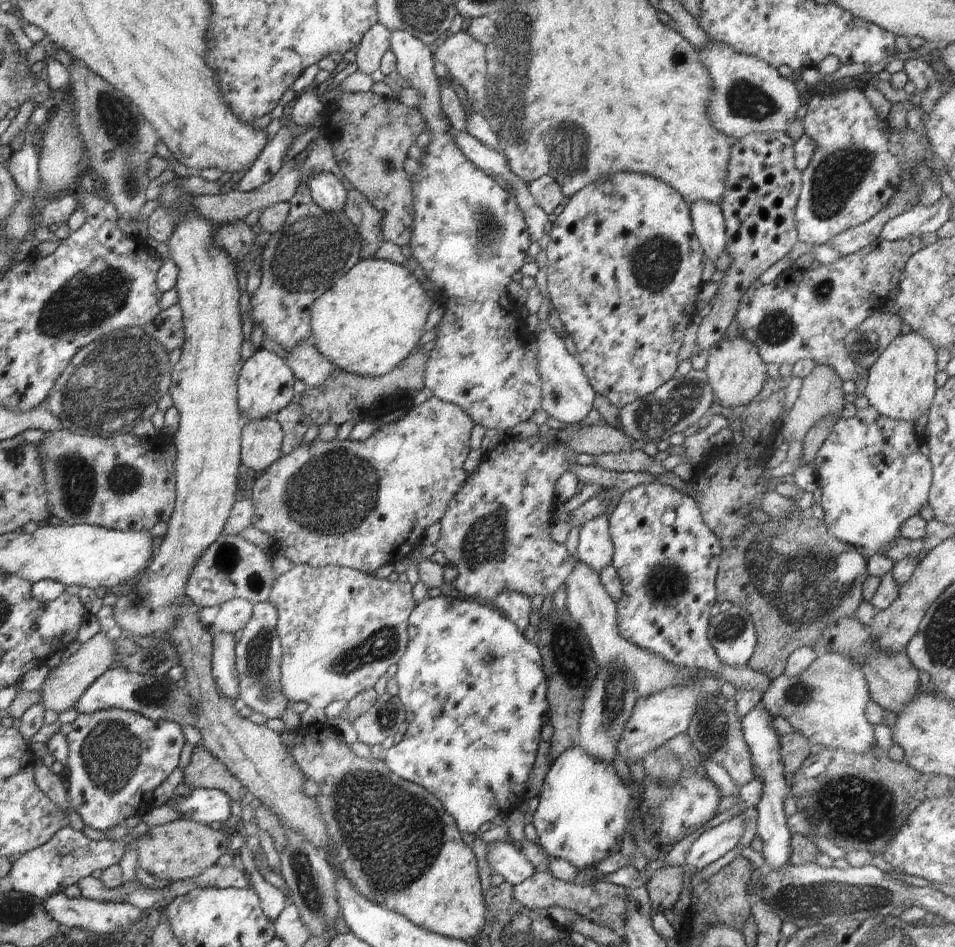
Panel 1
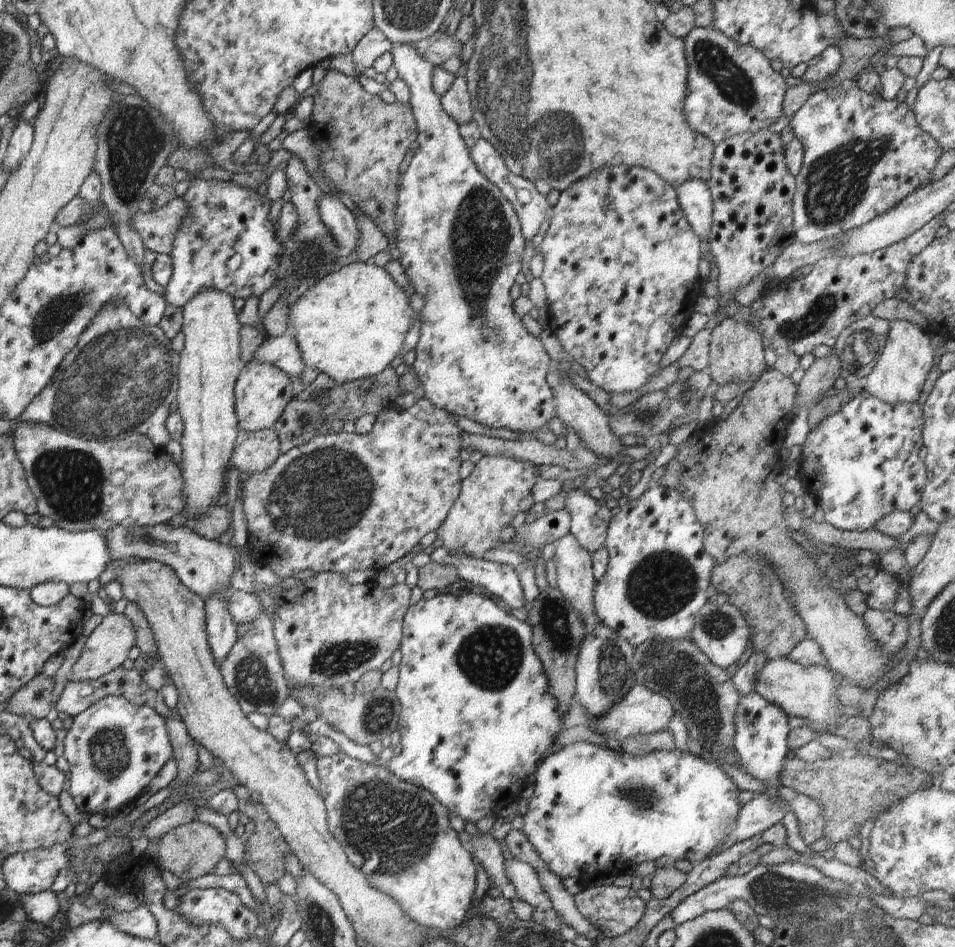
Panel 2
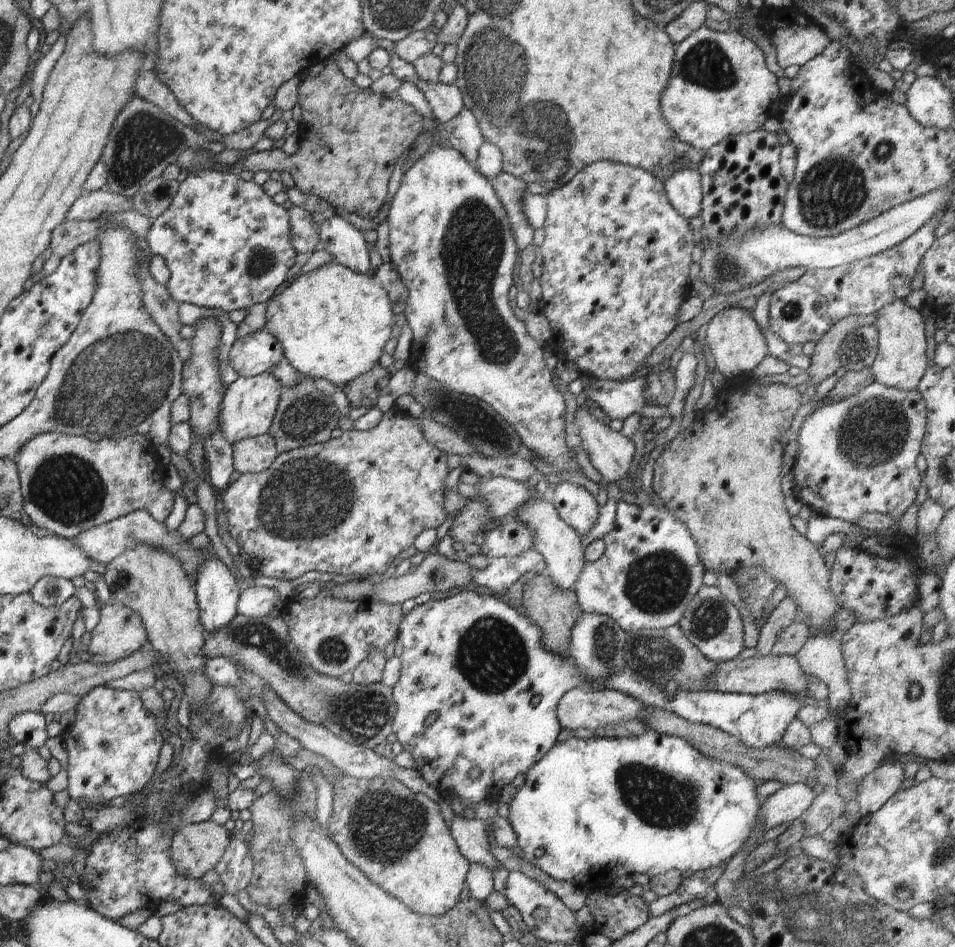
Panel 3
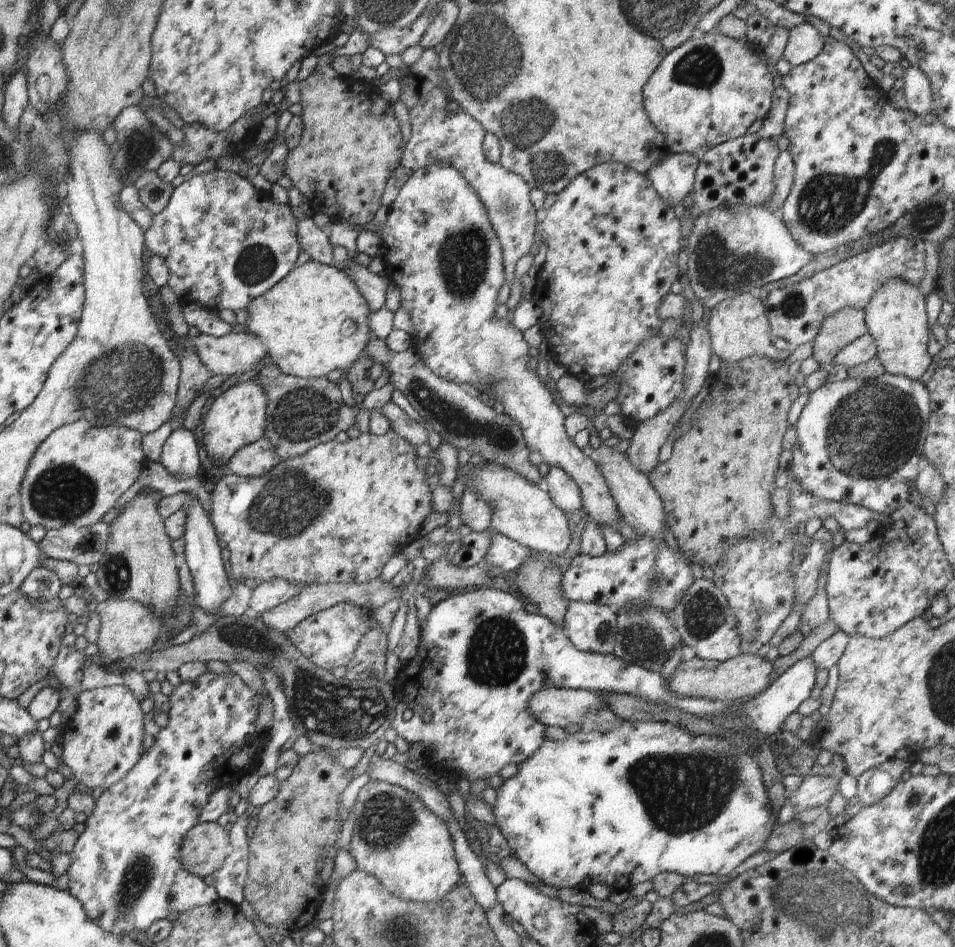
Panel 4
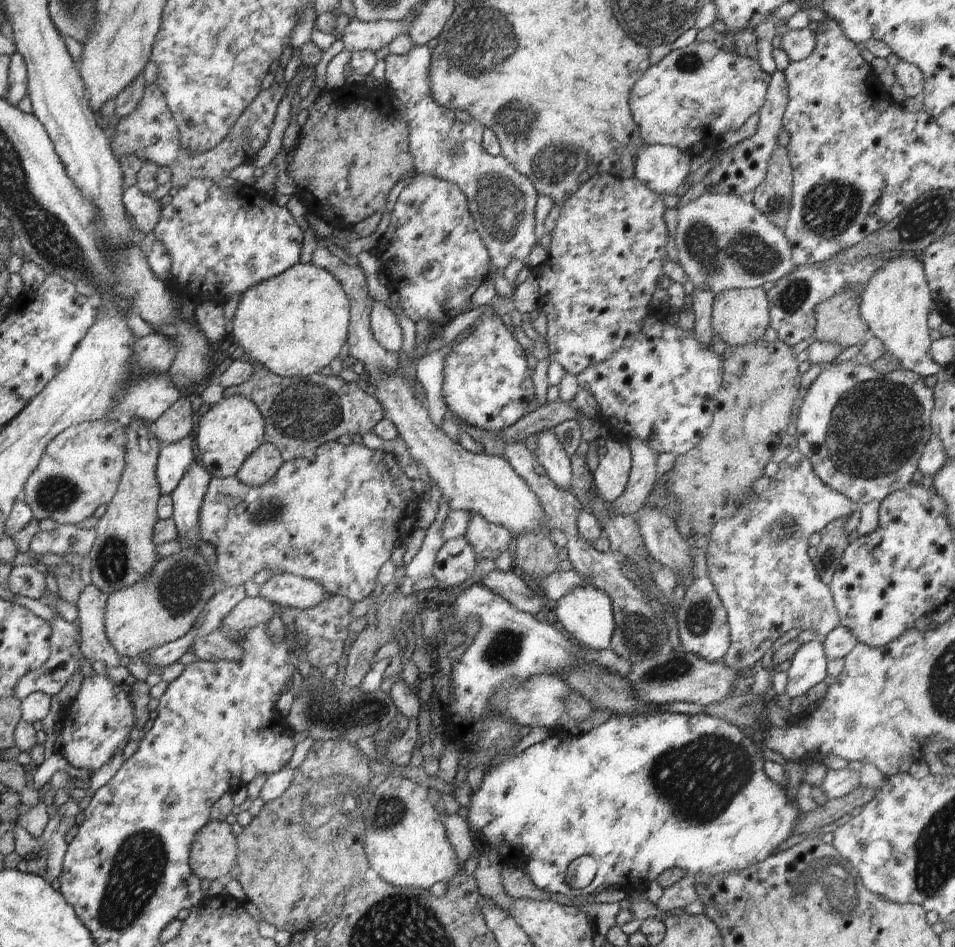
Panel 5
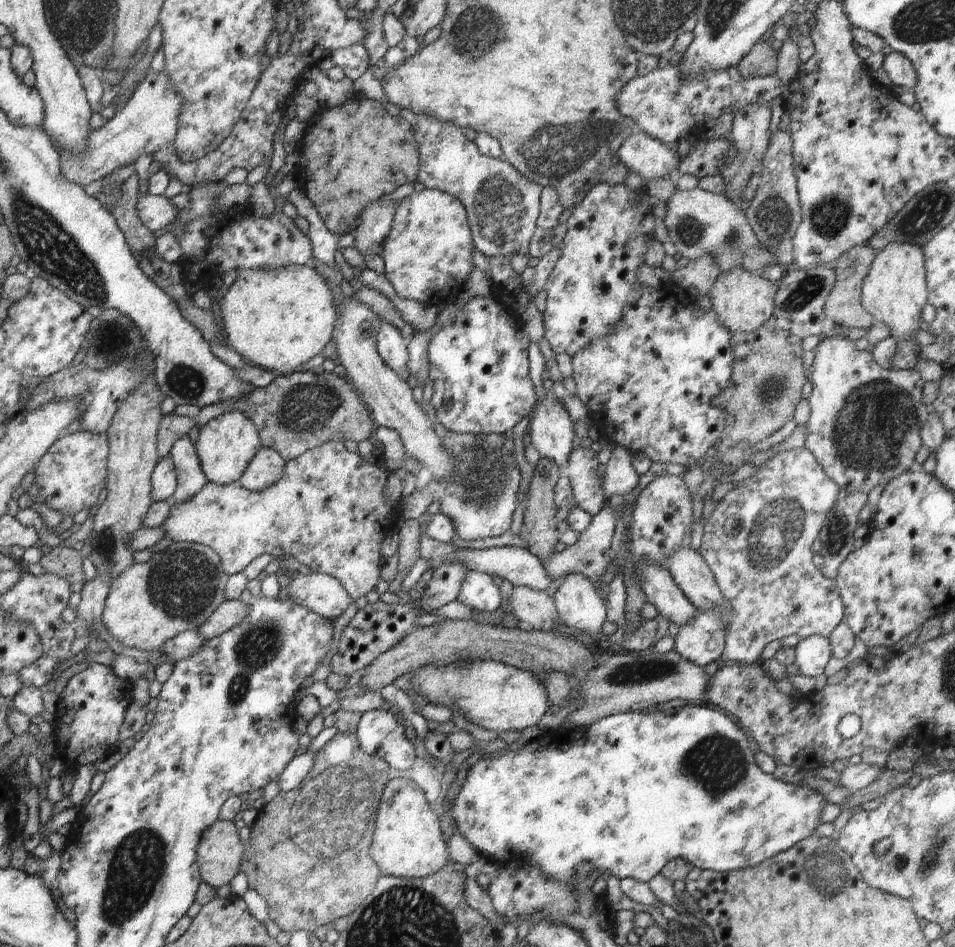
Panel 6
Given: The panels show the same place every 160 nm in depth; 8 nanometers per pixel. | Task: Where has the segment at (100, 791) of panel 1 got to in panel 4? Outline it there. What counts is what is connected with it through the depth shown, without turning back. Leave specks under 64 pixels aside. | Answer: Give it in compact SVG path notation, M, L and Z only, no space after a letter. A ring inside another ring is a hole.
M125 685L96 687L79 692L76 695L77 709L74 718L66 724L66 732L62 734L62 764L68 766L70 774L77 782L77 787L91 792L95 788L110 788L117 780L123 779L128 771L135 767L136 761L144 754L142 738L144 736L144 713L133 692Z

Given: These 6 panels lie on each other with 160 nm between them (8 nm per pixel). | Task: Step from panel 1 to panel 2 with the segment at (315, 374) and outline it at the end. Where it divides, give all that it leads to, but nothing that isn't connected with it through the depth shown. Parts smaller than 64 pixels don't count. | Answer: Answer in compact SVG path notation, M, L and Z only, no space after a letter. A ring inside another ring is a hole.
M266 335L258 345L253 359L259 363L273 364L288 376L302 374L305 367L296 341L290 335L279 337Z

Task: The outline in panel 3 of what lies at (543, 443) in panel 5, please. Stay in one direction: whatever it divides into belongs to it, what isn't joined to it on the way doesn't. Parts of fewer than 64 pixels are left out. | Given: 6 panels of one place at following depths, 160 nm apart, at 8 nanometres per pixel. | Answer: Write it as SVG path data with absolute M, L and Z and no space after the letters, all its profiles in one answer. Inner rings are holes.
M560 481L554 490L554 502L560 518L583 536L594 526L599 508L595 496L583 486Z

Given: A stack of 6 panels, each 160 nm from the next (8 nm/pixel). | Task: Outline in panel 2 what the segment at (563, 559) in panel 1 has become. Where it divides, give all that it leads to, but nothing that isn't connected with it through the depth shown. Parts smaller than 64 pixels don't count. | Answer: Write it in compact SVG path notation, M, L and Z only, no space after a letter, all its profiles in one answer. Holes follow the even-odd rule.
M484 455L471 474L461 482L460 496L450 509L437 536L451 553L482 558L484 552L500 547L498 535L519 512L533 504L531 488L540 478L539 467L510 457Z

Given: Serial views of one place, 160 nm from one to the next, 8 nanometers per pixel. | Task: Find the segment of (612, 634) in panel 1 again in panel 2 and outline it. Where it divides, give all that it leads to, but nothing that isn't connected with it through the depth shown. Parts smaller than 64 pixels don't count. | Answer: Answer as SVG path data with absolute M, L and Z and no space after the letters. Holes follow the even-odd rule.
M568 531L562 535L556 542L553 542L555 548L553 558L555 560L555 571L557 580L557 589L564 595L564 598L581 614L582 622L586 628L592 628L600 623L593 609L593 596L595 591L596 579L593 575L591 554L580 546L576 537Z

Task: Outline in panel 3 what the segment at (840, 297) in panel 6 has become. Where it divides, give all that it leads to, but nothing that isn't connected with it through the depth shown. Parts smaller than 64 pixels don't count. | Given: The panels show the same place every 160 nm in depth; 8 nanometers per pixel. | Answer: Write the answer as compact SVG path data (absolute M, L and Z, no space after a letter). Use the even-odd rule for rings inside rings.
M850 315L834 323L816 343L809 356L811 365L807 368L809 384L817 385L825 378L832 376L841 366L840 350L847 334L852 334L855 328L872 325L876 315Z

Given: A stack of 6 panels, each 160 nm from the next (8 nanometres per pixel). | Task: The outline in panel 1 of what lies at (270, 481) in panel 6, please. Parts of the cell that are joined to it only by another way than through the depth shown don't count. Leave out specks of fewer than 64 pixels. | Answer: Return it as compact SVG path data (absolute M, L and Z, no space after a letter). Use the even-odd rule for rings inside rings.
M274 418L243 422L241 464L260 474L282 455L283 428Z

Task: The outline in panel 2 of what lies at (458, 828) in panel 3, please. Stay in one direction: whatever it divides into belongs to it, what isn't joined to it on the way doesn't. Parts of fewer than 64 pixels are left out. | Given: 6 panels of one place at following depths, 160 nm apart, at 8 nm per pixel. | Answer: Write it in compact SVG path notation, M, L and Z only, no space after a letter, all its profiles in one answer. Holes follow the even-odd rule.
M478 832L477 835L472 835L470 842L473 848L470 854L486 870L489 880L500 886L503 897L510 902L518 899L515 888L506 876L505 864L500 860L502 851L500 851L498 840L494 839L489 832Z

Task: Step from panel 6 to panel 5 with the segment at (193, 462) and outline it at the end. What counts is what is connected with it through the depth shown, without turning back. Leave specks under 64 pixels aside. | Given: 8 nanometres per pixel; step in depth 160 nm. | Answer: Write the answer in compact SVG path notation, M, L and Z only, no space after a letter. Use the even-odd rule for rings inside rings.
M194 462L186 470L180 482L171 494L173 500L173 518L179 530L179 538L184 540L201 540L197 516L211 481L208 471Z

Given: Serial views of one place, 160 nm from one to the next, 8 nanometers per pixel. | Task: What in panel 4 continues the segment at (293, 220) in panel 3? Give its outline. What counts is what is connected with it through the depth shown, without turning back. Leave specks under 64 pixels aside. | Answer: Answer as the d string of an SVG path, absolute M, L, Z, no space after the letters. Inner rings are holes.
M305 215L298 218L297 235L301 244L301 250L307 252L312 261L343 268L344 263L338 264L332 257L333 246L329 241L327 231L318 228L312 217Z

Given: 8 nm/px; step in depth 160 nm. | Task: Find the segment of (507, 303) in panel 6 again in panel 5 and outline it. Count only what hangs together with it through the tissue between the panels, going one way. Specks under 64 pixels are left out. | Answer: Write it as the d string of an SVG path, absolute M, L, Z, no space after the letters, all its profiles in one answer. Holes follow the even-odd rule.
M492 306L484 308L482 315L471 324L471 328L468 335L444 357L443 401L450 415L462 423L491 433L500 432L515 422L524 420L535 403L533 370L528 367L521 344L507 329L507 323L493 311Z

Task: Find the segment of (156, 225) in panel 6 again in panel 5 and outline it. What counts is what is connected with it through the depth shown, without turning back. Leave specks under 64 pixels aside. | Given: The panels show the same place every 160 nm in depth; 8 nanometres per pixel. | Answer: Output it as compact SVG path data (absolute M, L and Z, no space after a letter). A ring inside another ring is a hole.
M131 186L123 192L123 205L127 214L134 219L139 230L152 232L161 217L162 204L150 195L144 194L139 188Z

